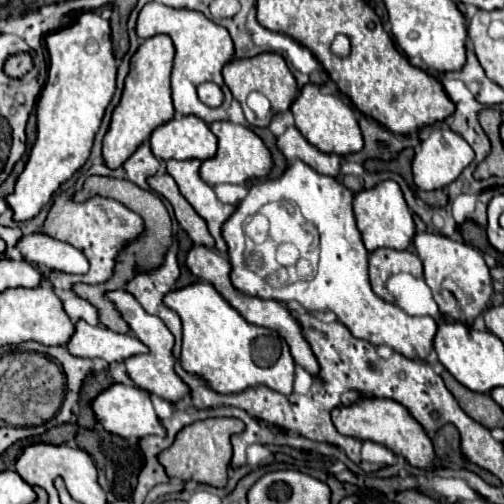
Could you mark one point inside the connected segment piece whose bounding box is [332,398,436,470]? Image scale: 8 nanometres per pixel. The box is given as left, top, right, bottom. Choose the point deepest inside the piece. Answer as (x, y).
(384, 421)

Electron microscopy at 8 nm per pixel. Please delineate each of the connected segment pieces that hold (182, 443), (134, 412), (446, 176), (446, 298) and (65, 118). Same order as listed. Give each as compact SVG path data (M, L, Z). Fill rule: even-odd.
M208 418L202 422L194 422L194 424L186 426L178 434L176 442L170 448L166 448L158 458L170 478L198 480L202 484L224 488L228 482L228 466L232 460L230 438L232 438L232 434L238 434L244 428L246 426L238 418Z
M126 384L110 386L108 390L104 390L92 402L92 408L96 412L98 422L108 432L112 432L116 436L122 436L122 438L144 438L144 436L150 436L150 434L166 436L166 428L162 428L162 422L154 412L150 396L144 390L140 390L138 386L134 386L134 384L130 384L130 386L126 386Z
M436 124L412 160L414 184L422 190L444 188L450 182L454 182L472 160L474 160L474 150L470 148L470 144L462 136L452 132L446 124Z
M418 232L414 236L414 248L416 248L416 254L420 256L420 260L424 264L424 280L432 288L434 300L440 306L442 314L446 314L446 316L462 316L462 320L466 322L468 312L470 312L470 322L466 322L466 324L472 324L472 320L476 316L480 316L482 312L486 312L492 306L492 296L494 296L492 276L490 276L490 270L488 270L488 266L484 262L484 256L476 248L472 248L472 246L468 246L464 242L456 242L452 238L446 238L446 236L432 234L432 232ZM444 278L452 278L454 282L458 282L458 286L462 290L466 290L466 292L470 292L474 296L474 304L470 306L470 310L466 314L458 310L456 300L448 290L440 292Z
M84 12L74 26L46 36L50 52L48 82L40 94L38 138L30 150L28 164L18 176L14 192L6 198L16 222L32 220L52 202L54 192L78 172L92 150L94 136L116 90L116 60L110 40L110 24L98 12Z

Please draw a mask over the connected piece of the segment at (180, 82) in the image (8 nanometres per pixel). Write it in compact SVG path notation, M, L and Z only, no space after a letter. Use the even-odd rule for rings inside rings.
M150 2L142 8L138 16L136 34L142 40L154 34L168 34L172 38L176 46L176 58L174 58L174 68L172 68L172 100L174 100L174 108L178 116L194 114L202 118L206 124L212 124L216 120L228 120L228 112L226 112L228 106L210 108L202 104L196 94L196 86L202 82L216 82L218 86L224 86L222 68L234 60L234 42L230 34L226 32L226 28L214 24L202 12L176 10L176 8L158 4L158 2Z

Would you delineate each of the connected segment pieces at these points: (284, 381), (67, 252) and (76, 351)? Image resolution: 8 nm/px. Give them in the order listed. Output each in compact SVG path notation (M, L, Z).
M198 282L192 286L186 286L182 290L174 290L166 294L164 298L166 306L172 308L180 320L182 320L182 366L208 380L212 390L220 394L238 394L252 386L268 386L270 390L276 390L280 394L292 394L292 382L294 382L294 360L288 352L288 345L281 339L280 357L276 364L268 368L260 368L252 360L252 342L258 336L270 336L272 332L266 328L260 328L256 324L250 324L236 308L232 308L220 292L208 284Z
M42 232L26 234L18 240L16 248L20 250L22 258L42 270L57 269L69 274L88 272L88 260L80 250L76 250L66 242L54 240L48 234L42 234Z
M84 320L76 324L76 332L66 348L74 356L104 358L108 362L124 362L130 356L148 352L148 346L134 334L118 334L106 326L90 326Z

